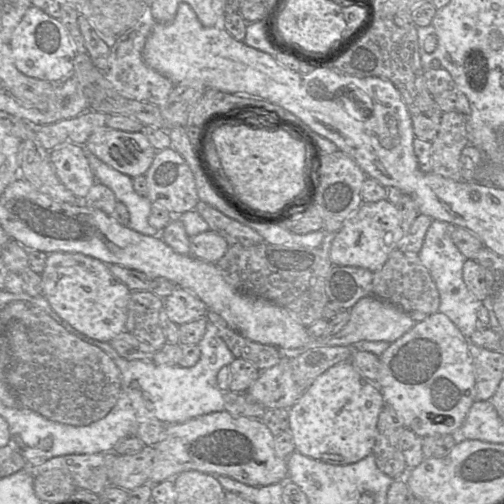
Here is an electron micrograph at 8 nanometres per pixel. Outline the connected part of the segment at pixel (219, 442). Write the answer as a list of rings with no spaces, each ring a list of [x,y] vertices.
[[[227,411],[213,412],[182,423],[167,425],[164,437],[155,445],[149,484],[173,480],[178,474],[190,470],[230,477],[252,487],[285,483],[288,481],[287,463],[276,454],[274,438],[261,419],[233,416]]]

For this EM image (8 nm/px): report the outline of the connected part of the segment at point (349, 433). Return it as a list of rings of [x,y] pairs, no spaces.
[[[351,361],[332,366],[318,376],[289,409],[289,430],[293,436],[295,451],[331,465],[349,465],[362,460],[372,454],[377,437],[377,421],[384,406],[381,392],[369,383],[369,379]]]

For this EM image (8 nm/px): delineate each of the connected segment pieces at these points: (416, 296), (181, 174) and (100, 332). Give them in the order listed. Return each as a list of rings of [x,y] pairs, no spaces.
[[[400,248],[393,250],[383,267],[374,272],[371,294],[398,306],[416,322],[439,312],[439,292],[428,269],[423,265],[418,254],[408,253]]]
[[[171,148],[156,152],[144,176],[150,203],[163,207],[173,216],[195,210],[200,202],[191,168]]]
[[[52,252],[47,255],[41,278],[42,294],[53,310],[82,334],[110,342],[126,331],[132,291],[111,273],[104,262],[81,253]]]

